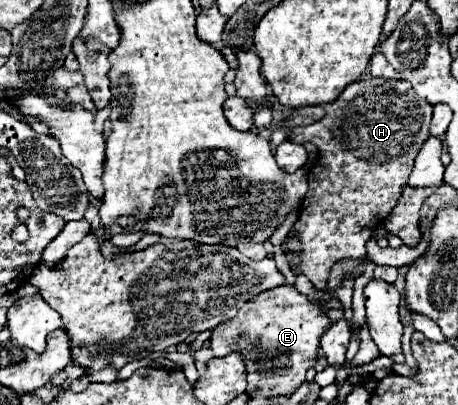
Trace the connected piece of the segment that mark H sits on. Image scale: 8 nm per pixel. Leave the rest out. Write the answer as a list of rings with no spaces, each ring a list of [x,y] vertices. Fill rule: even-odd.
[[[364,77],[350,83],[340,97],[334,103],[324,105],[324,109],[326,117],[322,117],[318,123],[290,131],[290,139],[294,143],[314,143],[320,157],[308,175],[308,193],[300,207],[300,215],[288,233],[288,239],[300,239],[300,257],[292,257],[292,253],[286,251],[290,269],[306,275],[320,289],[328,289],[328,277],[334,263],[340,259],[364,259],[366,241],[378,227],[382,227],[384,219],[396,207],[402,189],[408,185],[414,159],[424,141],[430,137],[432,119],[432,105],[418,97],[408,81],[384,77]]]

